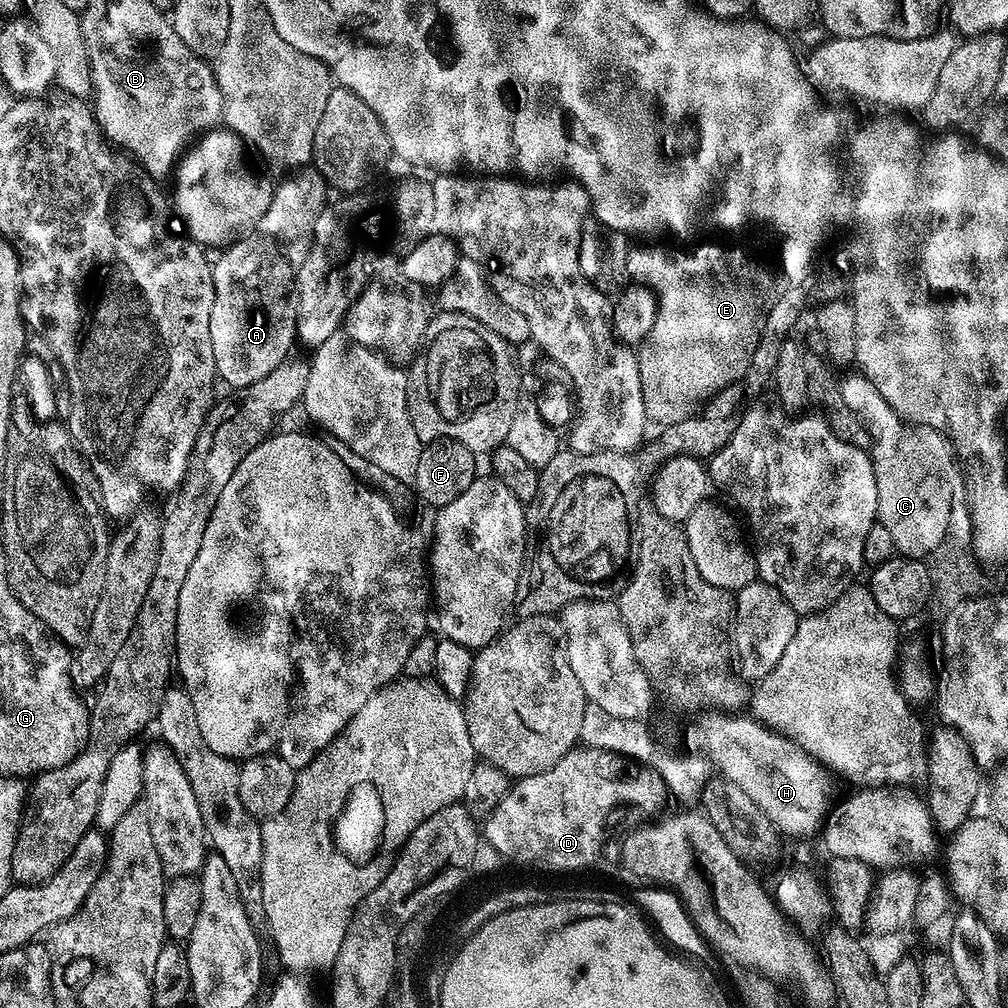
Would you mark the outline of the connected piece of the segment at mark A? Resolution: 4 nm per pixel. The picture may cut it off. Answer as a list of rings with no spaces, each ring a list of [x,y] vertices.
[[[260,234],[257,240],[241,238],[232,241],[219,253],[212,264],[212,281],[214,282],[214,310],[210,310],[210,346],[214,350],[216,374],[225,380],[229,389],[245,388],[258,378],[266,378],[284,361],[288,346],[296,337],[296,310],[293,297],[288,296],[288,287],[292,284],[293,265],[289,264],[280,245],[267,235]]]

